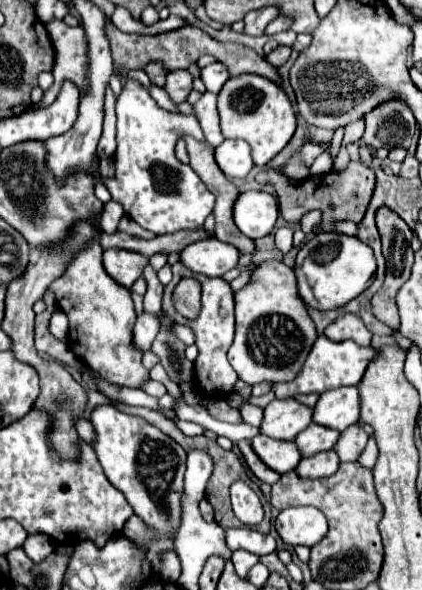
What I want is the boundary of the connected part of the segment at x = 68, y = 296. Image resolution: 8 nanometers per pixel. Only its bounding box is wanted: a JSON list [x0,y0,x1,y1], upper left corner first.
[47,238,149,388]

